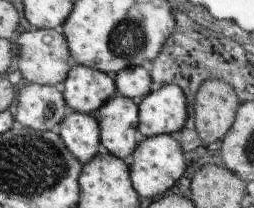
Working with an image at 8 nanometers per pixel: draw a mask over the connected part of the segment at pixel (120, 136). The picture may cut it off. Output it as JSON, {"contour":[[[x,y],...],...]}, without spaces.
{"contour":[[[115,94],[94,114],[100,128],[102,149],[124,160],[130,158],[138,146],[138,105]]]}

